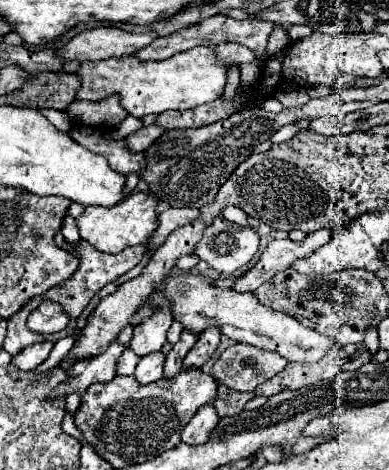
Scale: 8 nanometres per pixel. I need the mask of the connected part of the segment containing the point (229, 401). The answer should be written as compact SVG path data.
M219 385L218 394L216 400L214 400L214 408L216 408L220 418L236 416L236 414L240 414L244 410L244 404L248 400L252 400L252 398L254 398L252 392L238 392L225 385Z

